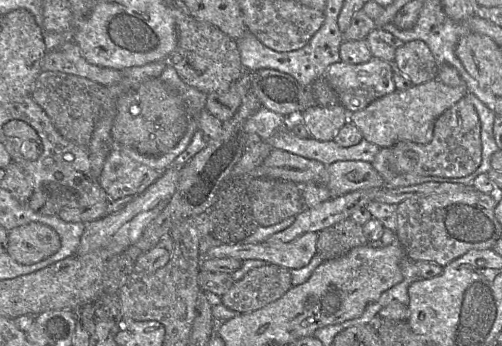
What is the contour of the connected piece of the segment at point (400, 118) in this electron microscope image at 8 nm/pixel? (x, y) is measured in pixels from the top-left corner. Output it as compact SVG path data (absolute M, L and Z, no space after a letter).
M434 79L420 85L412 85L407 90L395 90L373 101L361 111L350 113L348 122L360 130L362 139L380 148L391 148L402 141L428 144L433 138L438 117L466 95L465 85L451 87Z

